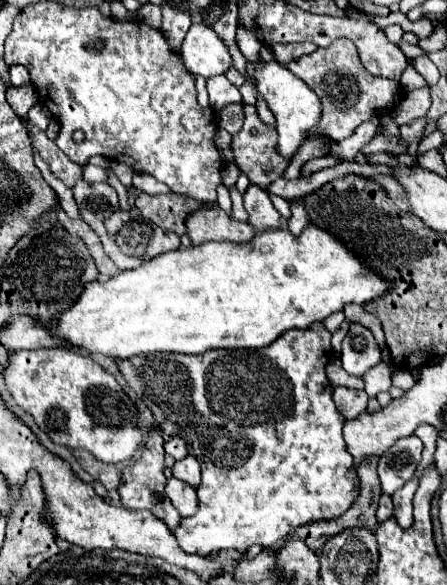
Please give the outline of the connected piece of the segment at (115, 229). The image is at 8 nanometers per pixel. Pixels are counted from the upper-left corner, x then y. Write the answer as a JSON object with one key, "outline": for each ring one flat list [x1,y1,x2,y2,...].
{"outline":[[117,209,107,221,105,221,105,227,109,233,119,233,119,229,129,221,129,213,123,211,123,209]]}

